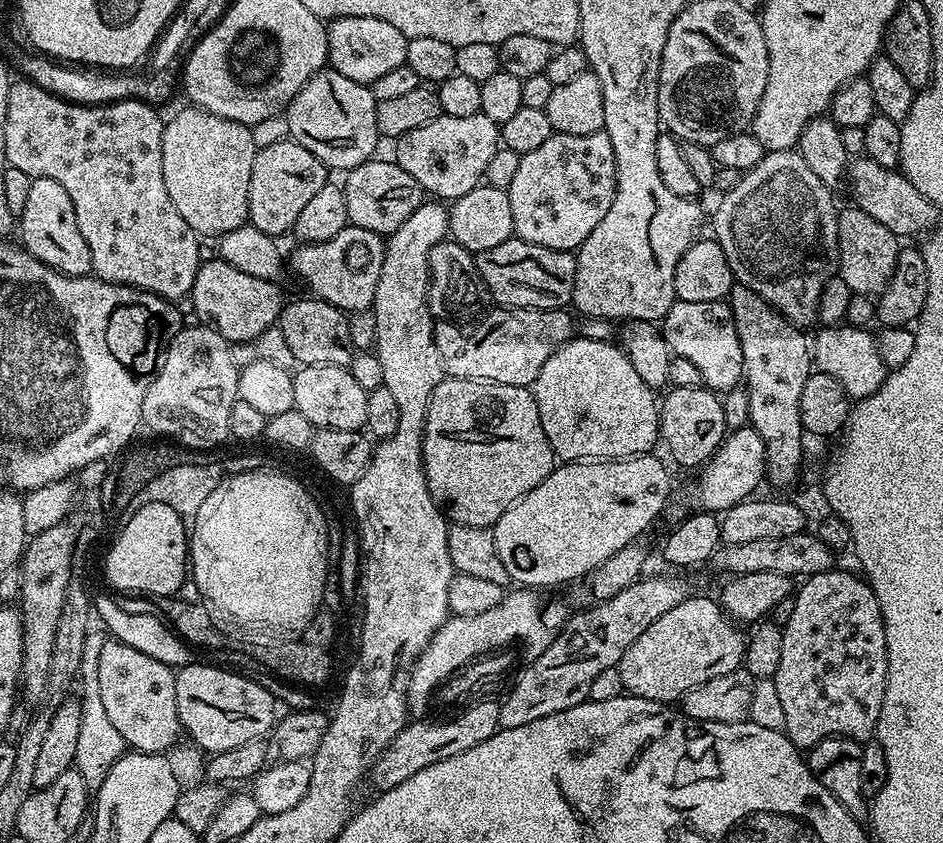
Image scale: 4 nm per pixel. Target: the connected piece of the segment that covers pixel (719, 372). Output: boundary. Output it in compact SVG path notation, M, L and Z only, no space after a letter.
M724 300L714 302L676 301L662 321L664 340L673 355L684 357L697 366L701 383L723 394L737 387L743 379L744 359L734 326L731 305Z

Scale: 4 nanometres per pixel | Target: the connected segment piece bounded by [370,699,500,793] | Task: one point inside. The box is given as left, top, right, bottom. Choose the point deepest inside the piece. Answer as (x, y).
(422, 742)

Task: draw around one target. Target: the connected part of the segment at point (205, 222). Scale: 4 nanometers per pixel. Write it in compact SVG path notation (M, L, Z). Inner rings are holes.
M184 106L172 121L169 119L165 123L162 134L162 178L166 178L166 194L170 194L174 210L178 210L178 214L182 214L182 218L186 218L188 225L201 237L219 238L248 224L250 170L254 170L257 151L249 125L210 114L195 106Z

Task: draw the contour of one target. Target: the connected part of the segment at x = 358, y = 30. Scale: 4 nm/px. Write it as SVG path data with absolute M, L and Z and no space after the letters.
M337 16L327 21L328 29L328 64L338 74L346 74L359 84L371 86L375 80L395 70L397 66L406 64L406 46L408 37L398 30L398 26L390 26L390 22L382 22L382 18L358 18L357 16Z

